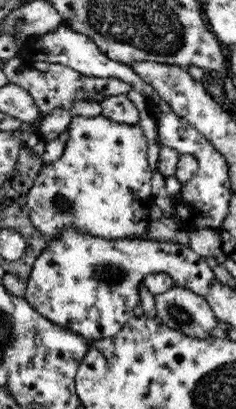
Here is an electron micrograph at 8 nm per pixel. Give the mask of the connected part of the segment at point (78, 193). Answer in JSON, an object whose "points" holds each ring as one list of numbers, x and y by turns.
{"points":[[74,115,70,124,67,128,69,137,68,142,66,143,64,154,56,160,56,162,52,162,52,164,43,165,34,180,34,184,32,184,29,193,27,194,27,205,29,208,29,217,31,223,43,234,45,238,58,238,60,236,60,232,64,230,64,226,71,226,75,228,77,232,81,232,82,234,89,234,90,236,95,236,96,238,128,238,132,236,141,235,149,226,151,222,151,210,155,205,155,198,153,197,151,191,151,182,153,173,148,167,148,154,147,151,147,143,146,137,144,137,144,131,140,125,137,124,127,124,127,123,117,123,111,121,108,118,104,118,104,116,98,117,82,117]]}

